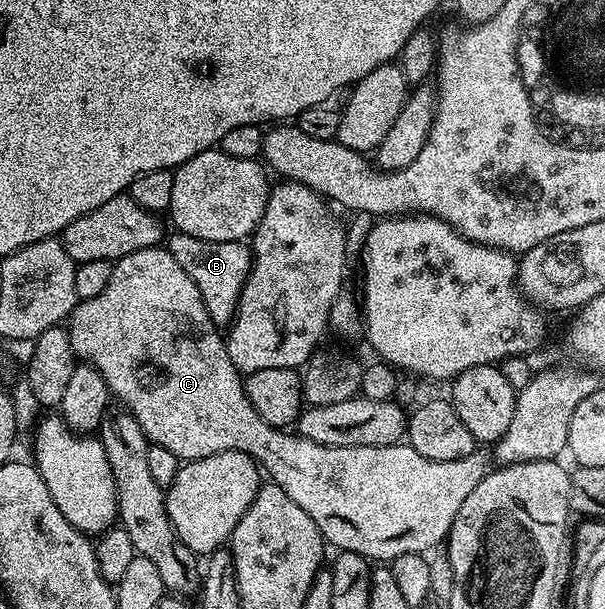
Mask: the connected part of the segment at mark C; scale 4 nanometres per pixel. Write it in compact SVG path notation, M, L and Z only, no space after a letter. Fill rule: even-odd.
M162 245L141 248L129 256L118 259L113 265L113 276L109 276L109 284L102 290L101 296L93 296L93 300L79 302L71 311L65 329L71 338L71 347L76 359L82 360L86 365L97 368L101 372L108 391L114 397L116 394L123 401L120 403L137 420L137 424L141 424L150 445L169 448L169 452L173 452L173 456L177 456L180 460L204 458L226 450L240 450L250 454L265 471L266 477L279 485L307 513L309 520L313 520L313 524L317 524L323 541L328 547L336 546L334 548L336 551L360 554L362 558L375 564L389 564L397 556L422 554L425 548L440 545L451 531L451 525L457 512L461 512L461 504L465 504L465 496L469 496L469 492L473 492L473 488L477 488L477 484L481 484L481 480L493 466L492 455L490 453L482 454L482 449L479 448L461 460L438 462L421 456L421 452L417 452L410 444L326 446L325 444L317 444L308 438L301 438L298 433L288 432L286 429L271 426L265 420L261 420L261 416L257 416L253 404L249 404L249 396L243 387L244 375L233 364L233 360L229 360L227 343L220 327L215 326L209 312L205 312L205 300L201 300L201 292L197 292L197 284L193 284L193 280L189 280L189 272L185 272L185 268L181 268L181 264L177 264L177 260L173 260L171 253Z

